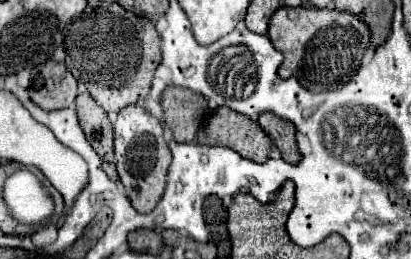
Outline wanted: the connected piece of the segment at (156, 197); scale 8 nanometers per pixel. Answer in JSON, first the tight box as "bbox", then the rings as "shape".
{"bbox":[114,105,172,213],"shape":[[[128,105],[118,113],[118,119],[114,123],[114,149],[118,177],[126,189],[132,207],[138,213],[150,213],[150,209],[156,207],[164,193],[166,173],[172,161],[170,149],[162,137],[160,121],[154,115],[150,115],[144,107]]]}

